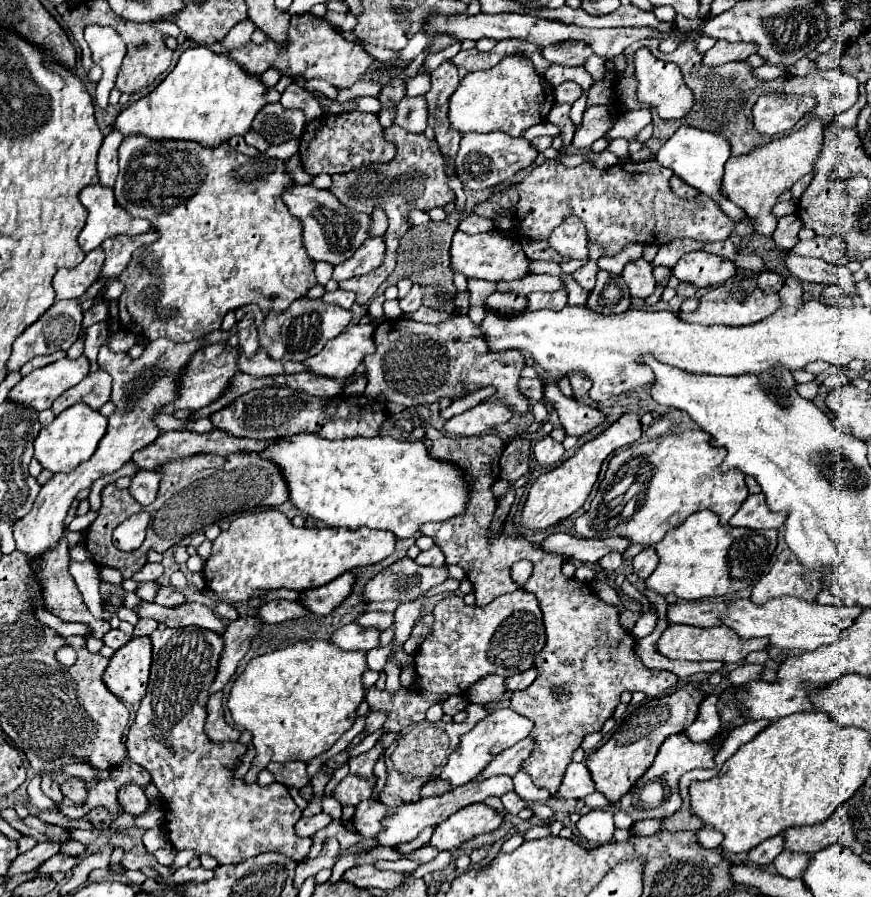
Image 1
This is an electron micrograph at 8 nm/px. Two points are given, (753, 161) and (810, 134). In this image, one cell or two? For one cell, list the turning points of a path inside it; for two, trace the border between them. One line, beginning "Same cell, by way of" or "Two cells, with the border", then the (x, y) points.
Same cell, by way of (781, 152)

